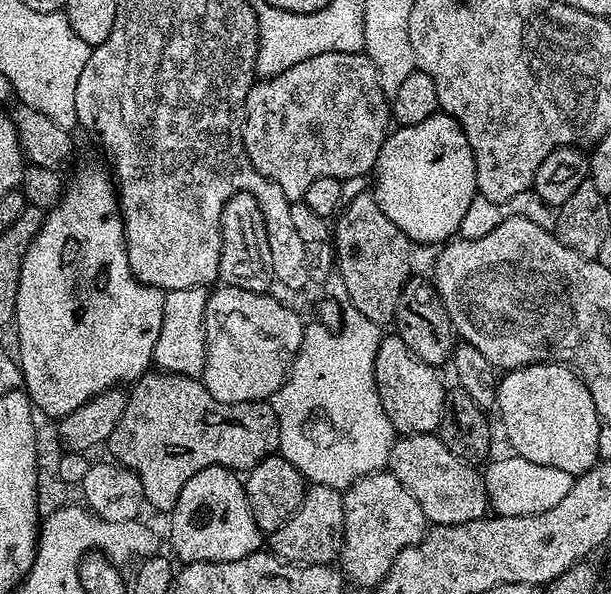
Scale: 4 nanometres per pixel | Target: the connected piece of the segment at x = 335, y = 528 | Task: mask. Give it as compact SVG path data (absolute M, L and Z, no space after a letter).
M311 484L305 490L302 505L296 510L294 517L290 517L290 521L286 521L286 525L271 532L266 539L271 554L275 555L277 559L301 565L331 564L339 556L343 542L343 494L338 489L320 484Z

